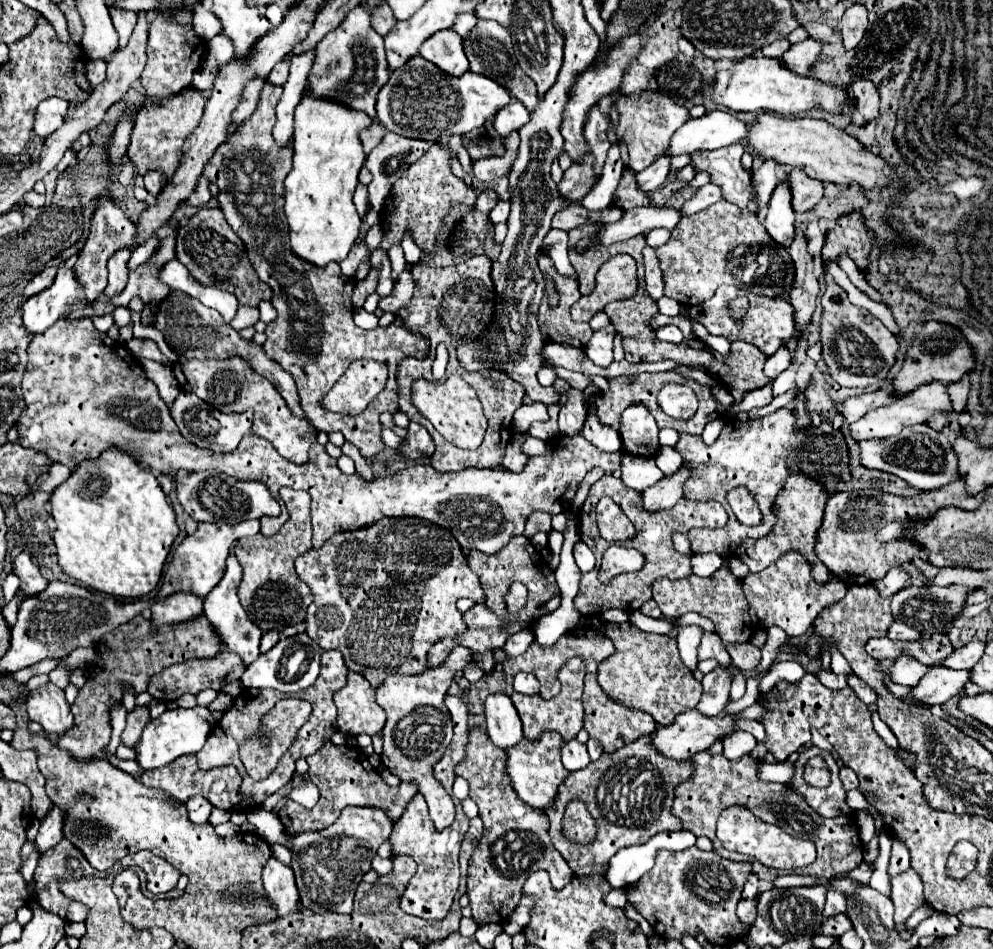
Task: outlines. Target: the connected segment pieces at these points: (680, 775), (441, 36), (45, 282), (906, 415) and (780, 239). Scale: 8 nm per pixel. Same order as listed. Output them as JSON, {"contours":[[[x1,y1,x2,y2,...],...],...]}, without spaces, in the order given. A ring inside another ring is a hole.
{"contours":[[[648,736,638,738,636,742,612,752,602,754,596,762,590,762,586,768,570,772,564,784,560,784,560,792,548,810,544,810,550,818,550,838,554,848,566,858,568,866,576,876,588,874,604,874,608,868,608,858,612,858,620,848,632,844,646,844,658,832,678,832,682,824,676,816,672,816,670,806,674,800,674,788,688,780,692,774,690,760,670,760,662,754,656,754],[636,760,636,762,628,762],[570,800,582,800,588,806,588,812,598,822,598,836,592,844,580,846,572,844,560,832,564,806]],[[440,30,422,44,422,58,436,64,452,76,468,72,468,60,462,50,462,38,454,30]],[[44,268,40,274,36,274,36,276,28,282,28,286,24,288,24,296,30,298,32,294,38,294,40,290,46,290,48,286,52,286,54,278,56,278,56,268]],[[940,382,924,384,924,386,904,394,900,398,900,402,894,402,892,406,882,406,882,408,876,408,876,410,864,414,858,422,850,424,850,436,856,442,870,440,870,438,888,438,888,436,900,434,900,430,906,428,906,426,922,424,926,420,926,416,930,416,934,412,944,412,946,416,950,416,950,414,954,414,954,410,952,410,952,404,950,404,950,398,948,398,946,390,948,390,948,386,942,386]],[[778,184,770,198,764,226,768,228,768,234,776,244,788,248,796,234,794,222,796,222,796,214,790,204,790,190,786,184]]]}

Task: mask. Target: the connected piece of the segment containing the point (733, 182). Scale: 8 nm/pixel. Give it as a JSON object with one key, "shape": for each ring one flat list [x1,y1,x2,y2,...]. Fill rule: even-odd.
{"shape":[[732,144,712,152,694,152,690,162,696,172,708,172,710,182,720,186,724,200,744,210,750,202,752,174,740,166,744,144]]}

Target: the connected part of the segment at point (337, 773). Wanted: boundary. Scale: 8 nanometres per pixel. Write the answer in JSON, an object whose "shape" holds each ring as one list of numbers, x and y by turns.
{"shape":[[324,744,318,752,308,756,308,776,310,780,318,786,320,790,320,800,314,808,306,810,300,804,286,800,284,806,278,810,278,818,286,826,286,832,296,836,302,832,318,832,328,828,330,824,336,822,340,816,342,808,346,806,376,806,388,812,392,820,398,820,410,802,410,798,418,792,412,782,404,782,396,788,390,788,382,776,368,764,368,758,362,754,360,748,356,746,334,746,334,744]]}

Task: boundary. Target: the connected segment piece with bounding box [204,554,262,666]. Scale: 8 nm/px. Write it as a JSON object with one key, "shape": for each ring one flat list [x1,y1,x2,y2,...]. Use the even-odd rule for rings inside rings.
{"shape":[[230,554,228,560,226,560,226,572,224,572,222,580,204,598,204,614,210,620,210,624,214,626,216,634,222,638,224,648,236,652,242,658,242,662,248,666,248,664,252,664,260,656,260,638,262,638,262,632,260,632,258,626,254,626,248,620,246,610,240,606,240,600,238,600,238,594,236,594,240,578,242,578,242,566,238,564,236,556]]}

